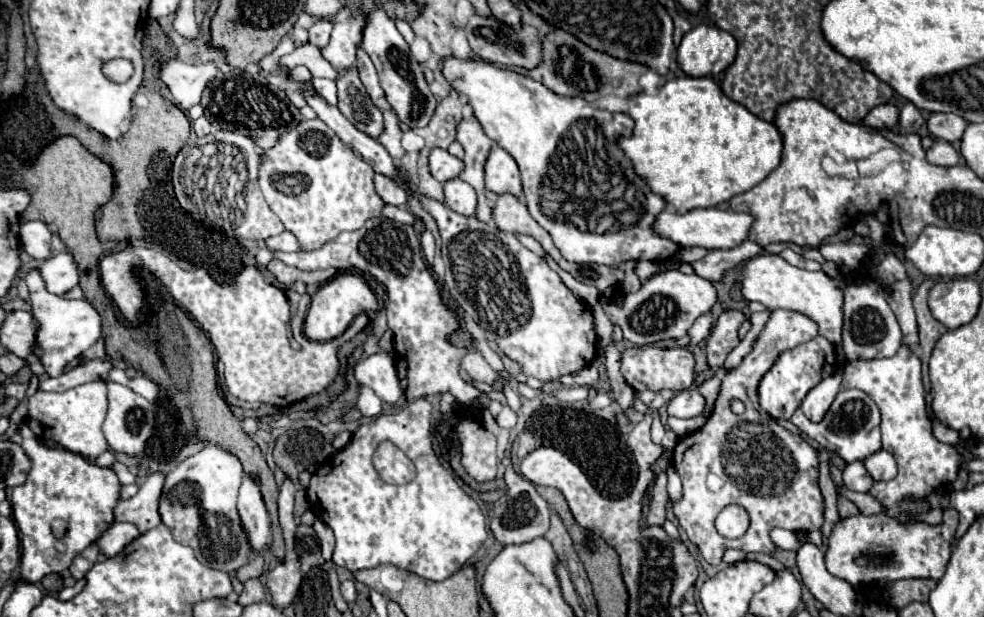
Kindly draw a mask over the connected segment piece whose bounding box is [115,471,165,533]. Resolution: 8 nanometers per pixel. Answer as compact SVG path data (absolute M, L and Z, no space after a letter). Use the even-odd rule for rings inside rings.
M155 471L145 477L145 481L139 487L139 493L127 501L119 501L115 507L115 519L117 521L129 521L139 527L141 533L157 527L161 523L159 519L159 495L163 491L163 479L165 473Z

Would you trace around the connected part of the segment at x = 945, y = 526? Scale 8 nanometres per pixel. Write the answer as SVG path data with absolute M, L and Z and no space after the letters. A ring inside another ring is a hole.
M951 507L945 509L943 513L943 523L941 525L927 525L927 523L899 523L883 513L879 515L855 515L839 521L833 527L833 533L829 535L829 547L825 551L825 565L829 573L837 579L843 579L855 587L859 585L877 585L881 587L883 583L897 581L897 579L909 579L909 577L927 577L939 581L945 573L951 547L955 543L955 531L959 525L959 513ZM861 553L873 553L873 555L891 555L889 563L883 567L867 565L859 567L855 565L855 557Z

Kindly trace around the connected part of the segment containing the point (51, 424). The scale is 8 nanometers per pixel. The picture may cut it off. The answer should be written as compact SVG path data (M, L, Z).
M91 381L79 387L73 387L65 393L45 393L37 391L29 399L27 425L39 439L51 439L63 445L67 451L79 453L85 459L97 459L103 451L107 451L107 441L101 431L103 419L107 413L107 389L105 381Z

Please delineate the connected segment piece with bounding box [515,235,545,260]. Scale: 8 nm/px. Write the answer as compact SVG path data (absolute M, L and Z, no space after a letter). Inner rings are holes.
M515 235L517 239L523 243L525 247L534 253L538 254L542 259L545 260L545 251L541 247L541 245L532 237L526 235Z

